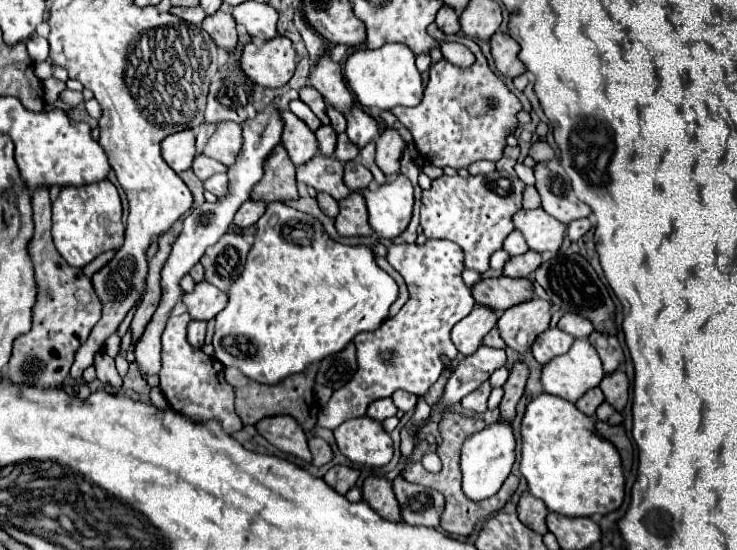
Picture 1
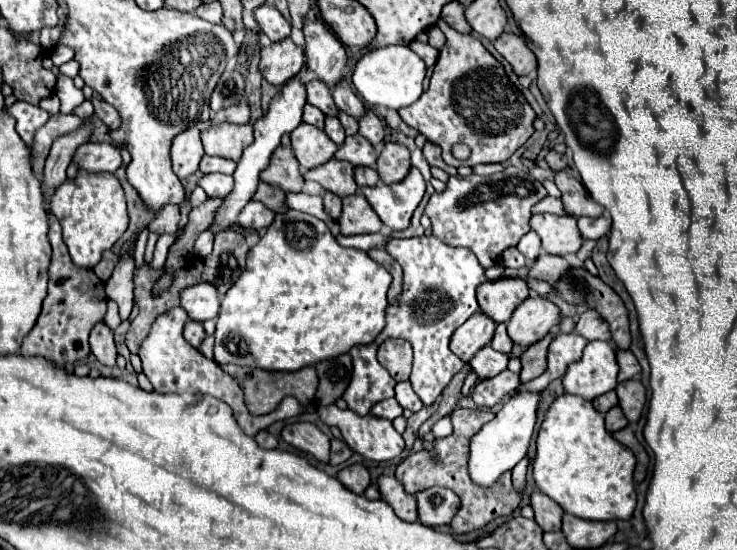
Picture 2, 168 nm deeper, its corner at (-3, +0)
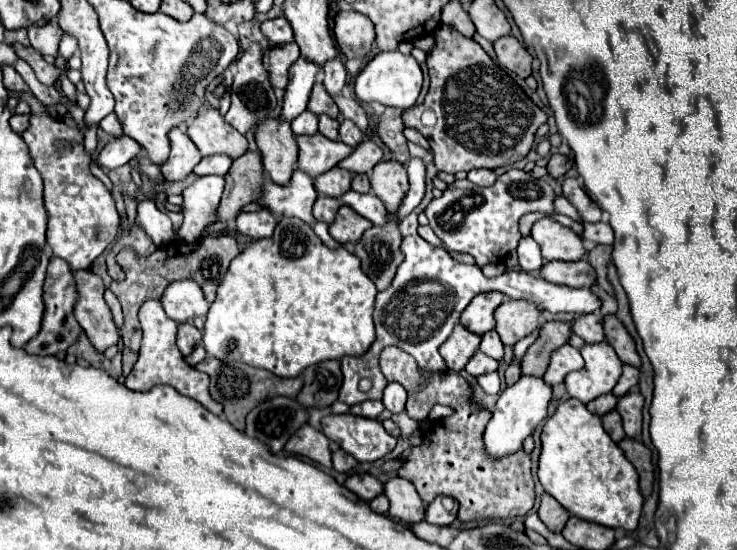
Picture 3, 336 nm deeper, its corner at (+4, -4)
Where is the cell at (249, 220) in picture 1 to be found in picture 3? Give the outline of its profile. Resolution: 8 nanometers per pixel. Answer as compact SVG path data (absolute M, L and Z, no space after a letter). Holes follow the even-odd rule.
M269 210L259 212L241 212L237 216L237 232L257 238L269 238L277 226L277 218Z

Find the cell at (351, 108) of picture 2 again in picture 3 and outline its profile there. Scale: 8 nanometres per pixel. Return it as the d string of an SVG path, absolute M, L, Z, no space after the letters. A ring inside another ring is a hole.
M337 56L333 60L329 60L325 66L323 66L323 86L325 90L331 94L331 96L337 96L341 92L341 88L345 86L345 80L347 80L347 70L345 70L345 64L343 60Z

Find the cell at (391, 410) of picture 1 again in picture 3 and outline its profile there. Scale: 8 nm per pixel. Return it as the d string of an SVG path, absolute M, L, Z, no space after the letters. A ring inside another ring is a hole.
M365 400L359 406L361 406L361 416L365 416L365 418L377 418L377 414L381 414L385 410L381 400Z

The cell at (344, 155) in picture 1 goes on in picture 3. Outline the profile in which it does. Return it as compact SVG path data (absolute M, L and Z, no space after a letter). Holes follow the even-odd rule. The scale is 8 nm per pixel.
M363 140L351 152L351 156L347 156L345 160L339 162L339 166L345 168L345 170L349 170L349 172L353 172L353 174L367 174L381 160L383 160L383 150L377 144L373 144L371 140Z

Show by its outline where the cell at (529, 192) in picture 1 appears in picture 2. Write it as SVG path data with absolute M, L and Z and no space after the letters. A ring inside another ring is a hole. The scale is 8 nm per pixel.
M546 196L538 204L534 204L534 208L532 208L532 214L544 214L544 212L558 214L558 216L564 216L566 214L564 208L562 208L562 202L558 198L552 198L552 196Z

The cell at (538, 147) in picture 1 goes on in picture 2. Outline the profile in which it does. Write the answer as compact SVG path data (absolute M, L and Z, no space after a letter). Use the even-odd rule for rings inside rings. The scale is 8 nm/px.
M550 150L550 152L546 154L546 162L548 162L548 166L550 166L554 172L558 172L558 170L562 170L562 168L566 168L566 166L568 166L566 158L564 158L562 154L554 152L554 150Z

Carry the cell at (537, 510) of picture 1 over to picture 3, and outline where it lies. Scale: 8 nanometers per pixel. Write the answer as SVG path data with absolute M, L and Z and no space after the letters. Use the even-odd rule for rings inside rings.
M543 494L541 506L539 506L539 518L551 532L561 532L569 516L571 514L551 494Z

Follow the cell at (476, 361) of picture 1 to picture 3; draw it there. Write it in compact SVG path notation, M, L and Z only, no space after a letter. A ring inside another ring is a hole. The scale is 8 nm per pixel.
M481 350L473 354L473 358L467 362L465 370L471 374L471 376L481 376L481 374L487 374L487 372L495 372L497 370L497 362L493 358L487 358Z

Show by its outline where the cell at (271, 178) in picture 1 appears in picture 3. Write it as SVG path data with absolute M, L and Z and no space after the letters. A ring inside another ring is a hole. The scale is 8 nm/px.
M269 118L257 126L255 140L263 156L265 172L273 182L287 184L299 156L291 124L287 120Z

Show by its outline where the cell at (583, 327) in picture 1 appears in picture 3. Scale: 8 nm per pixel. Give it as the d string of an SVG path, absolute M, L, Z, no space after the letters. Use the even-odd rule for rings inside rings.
M587 314L579 316L573 322L573 332L581 336L585 342L603 342L605 332L603 332L603 318L601 314Z

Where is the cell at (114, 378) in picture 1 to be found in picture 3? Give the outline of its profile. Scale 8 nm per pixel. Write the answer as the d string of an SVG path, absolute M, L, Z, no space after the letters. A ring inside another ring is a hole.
M77 270L73 274L79 294L75 302L75 318L89 336L91 344L99 352L105 352L105 348L117 344L119 330L113 322L107 302L103 300L103 292L105 292L103 280L91 270Z

